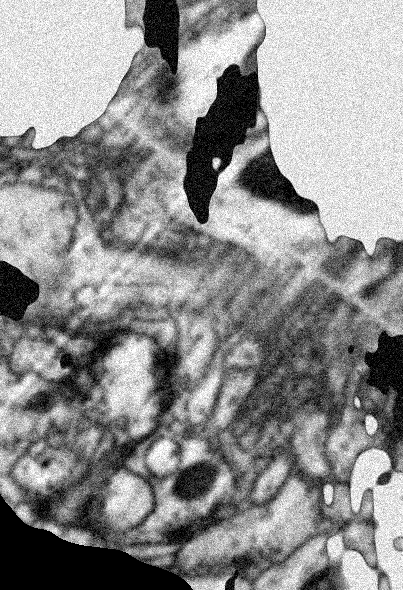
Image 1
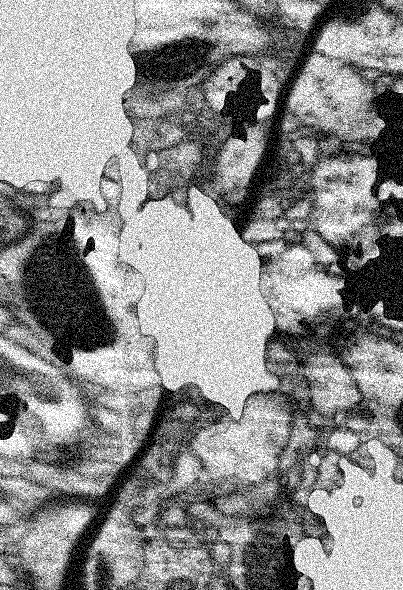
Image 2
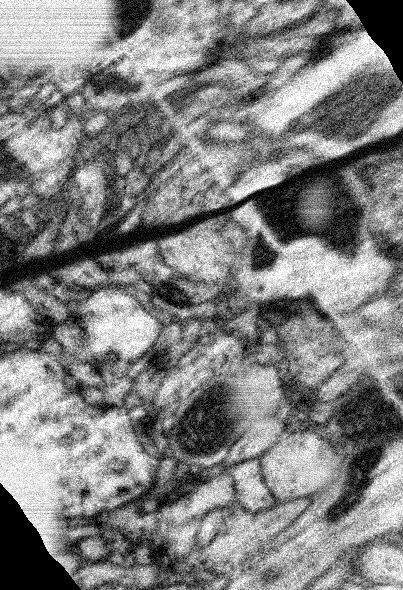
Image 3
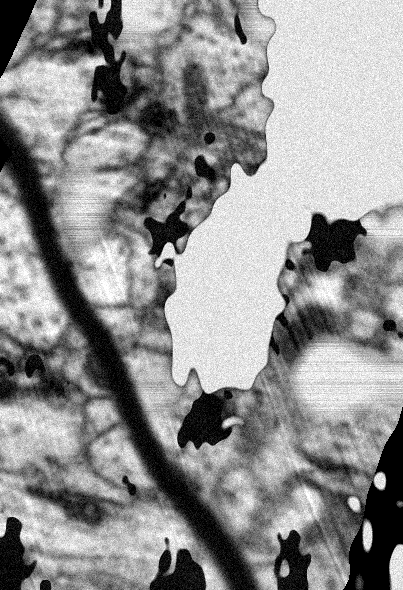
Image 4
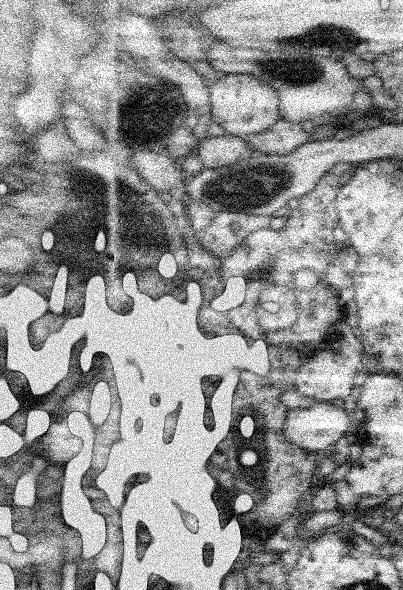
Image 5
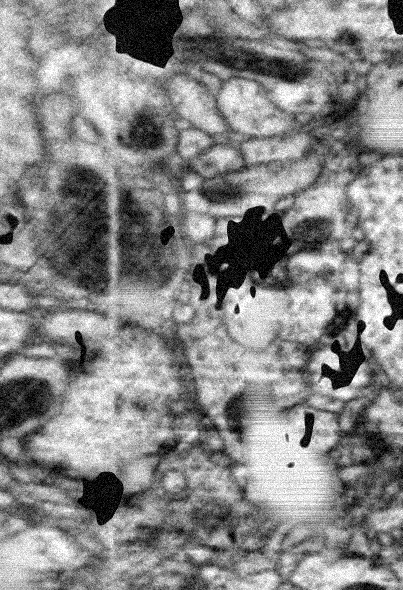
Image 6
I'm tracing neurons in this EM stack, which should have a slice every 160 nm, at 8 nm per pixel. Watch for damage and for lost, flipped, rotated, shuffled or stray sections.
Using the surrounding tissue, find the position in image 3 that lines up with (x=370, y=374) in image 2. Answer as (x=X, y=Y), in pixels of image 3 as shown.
(x=0, y=314)

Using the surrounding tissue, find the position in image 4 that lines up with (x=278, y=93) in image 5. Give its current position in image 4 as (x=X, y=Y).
(x=87, y=448)

